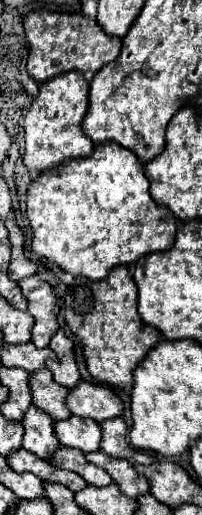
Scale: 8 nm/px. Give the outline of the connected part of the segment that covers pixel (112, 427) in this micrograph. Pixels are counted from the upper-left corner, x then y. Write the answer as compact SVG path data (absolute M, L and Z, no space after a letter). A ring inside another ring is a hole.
M114 417L112 421L100 421L98 425L102 429L100 451L104 451L112 457L126 459L130 463L152 463L154 461L150 455L144 455L144 453L130 447L128 427L126 427L126 421L122 417Z

